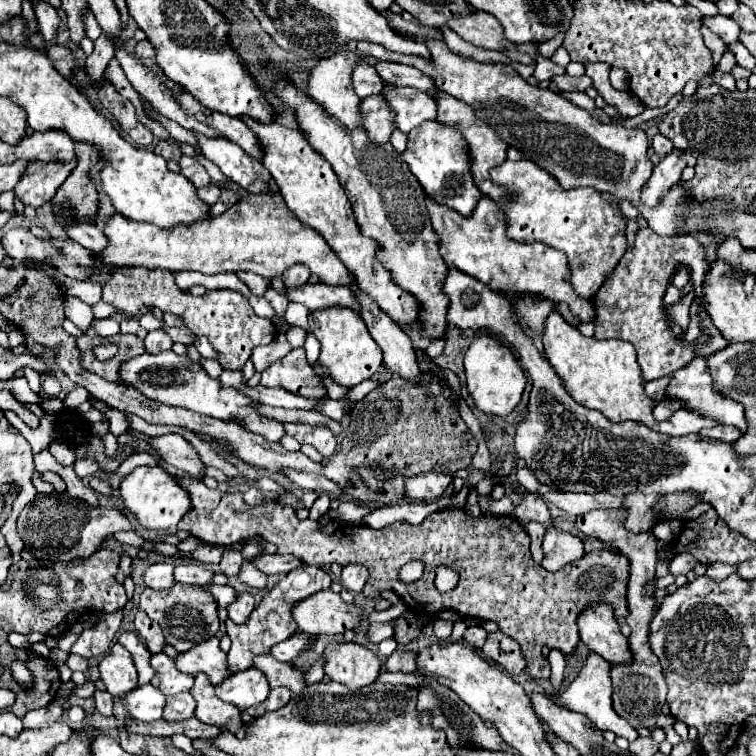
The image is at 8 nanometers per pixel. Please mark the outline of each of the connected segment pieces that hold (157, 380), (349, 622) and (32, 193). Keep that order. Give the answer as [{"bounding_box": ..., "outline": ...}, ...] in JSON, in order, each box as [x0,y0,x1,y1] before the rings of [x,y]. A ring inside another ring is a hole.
[{"bounding_box":[120,351,284,441],"outline":[[[164,351],[158,355],[142,353],[140,357],[124,361],[120,367],[120,381],[124,385],[138,389],[140,393],[144,393],[146,397],[150,397],[158,403],[166,403],[166,405],[174,405],[174,407],[186,407],[190,411],[210,415],[216,419],[224,419],[224,421],[226,419],[240,421],[248,431],[260,433],[268,441],[280,441],[280,437],[284,435],[282,423],[278,423],[274,419],[264,419],[256,413],[256,401],[248,399],[238,389],[222,387],[220,381],[210,379],[200,365],[194,365],[188,357],[178,357],[174,351]],[[184,401],[188,401],[188,405],[184,405]]]},{"bounding_box":[292,591,360,635],"outline":[[[318,591],[292,607],[298,631],[306,635],[338,635],[354,629],[360,621],[360,607],[348,605],[334,591]]]},{"bounding_box":[14,163,76,207],"outline":[[[28,163],[24,175],[14,187],[14,195],[32,207],[40,207],[50,201],[56,189],[64,183],[68,173],[76,167],[74,163]]]}]

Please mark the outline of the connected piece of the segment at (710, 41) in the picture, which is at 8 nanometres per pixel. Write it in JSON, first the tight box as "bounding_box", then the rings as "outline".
{"bounding_box":[700,27,726,63],"outline":[[[700,27],[700,33],[702,33],[702,37],[704,37],[704,43],[706,43],[706,47],[712,51],[712,55],[714,55],[714,61],[718,63],[720,61],[720,55],[722,55],[722,49],[726,47],[724,45],[724,41],[716,35],[716,33],[712,33],[712,31],[708,31],[708,27]]]}

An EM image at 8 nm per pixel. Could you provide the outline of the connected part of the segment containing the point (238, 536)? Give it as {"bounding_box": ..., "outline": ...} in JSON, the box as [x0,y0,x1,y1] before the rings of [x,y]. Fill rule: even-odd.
{"bounding_box":[174,477,628,679],"outline":[[[180,477],[174,479],[188,491],[192,509],[180,519],[178,529],[188,531],[208,545],[230,547],[244,543],[252,537],[262,537],[278,547],[278,553],[290,553],[308,565],[348,565],[360,563],[370,571],[364,585],[364,597],[380,597],[382,591],[396,591],[418,617],[434,615],[442,609],[458,611],[462,617],[494,621],[500,631],[518,641],[526,657],[526,671],[536,679],[548,679],[548,659],[542,655],[542,645],[572,655],[580,643],[578,615],[596,603],[614,607],[616,617],[626,617],[626,583],[628,559],[616,551],[600,549],[586,553],[582,559],[564,565],[560,571],[546,571],[530,557],[530,537],[516,517],[480,515],[468,517],[462,509],[450,507],[430,513],[420,525],[392,523],[384,529],[366,525],[348,525],[332,519],[320,527],[316,521],[300,521],[296,511],[280,501],[268,499],[260,507],[244,503],[242,493],[220,493],[208,489],[200,479]],[[418,559],[424,563],[424,575],[416,583],[400,583],[398,571],[404,563]],[[446,565],[454,569],[460,579],[452,593],[440,593],[434,587],[436,569]]]}

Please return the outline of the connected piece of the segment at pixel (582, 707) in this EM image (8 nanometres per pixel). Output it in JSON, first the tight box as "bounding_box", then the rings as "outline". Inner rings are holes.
{"bounding_box":[554,653,638,741],"outline":[[[590,653],[588,659],[586,659],[586,665],[584,665],[582,671],[580,671],[580,675],[578,675],[562,693],[558,693],[558,695],[554,697],[554,703],[556,703],[556,705],[564,705],[564,707],[568,707],[568,709],[572,709],[572,711],[576,711],[576,713],[586,715],[586,717],[588,717],[598,729],[602,729],[602,731],[610,729],[610,731],[614,731],[618,737],[626,737],[628,741],[634,741],[634,739],[638,737],[636,729],[634,729],[628,721],[624,721],[624,719],[614,711],[614,707],[612,707],[612,679],[610,679],[610,669],[612,669],[612,665],[610,665],[606,659],[602,659],[602,657],[596,655],[596,653]]]}

